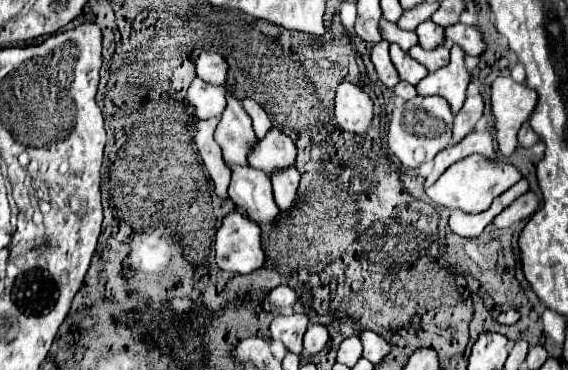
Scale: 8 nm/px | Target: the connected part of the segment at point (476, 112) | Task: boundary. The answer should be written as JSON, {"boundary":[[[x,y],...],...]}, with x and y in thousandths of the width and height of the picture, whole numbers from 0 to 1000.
{"boundary":[[[847,257],[836,262],[822,262],[815,295],[801,311],[801,338],[798,338],[798,381],[794,386],[808,386],[819,365],[826,365],[836,343],[836,332],[847,322],[850,311],[850,289],[854,273]]]}

